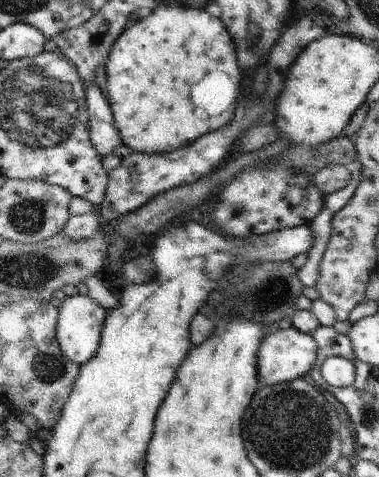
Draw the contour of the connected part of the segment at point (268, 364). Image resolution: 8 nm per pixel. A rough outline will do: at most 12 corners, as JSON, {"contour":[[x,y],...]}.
{"contour":[[294,327],[258,350],[258,390],[313,370],[319,344]]}

